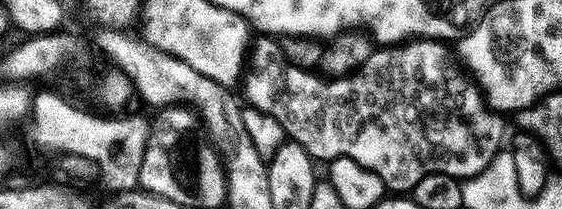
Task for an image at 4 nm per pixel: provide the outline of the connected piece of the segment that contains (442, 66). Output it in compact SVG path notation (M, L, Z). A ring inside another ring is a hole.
M274 37L260 39L253 50L253 66L250 65L245 76L246 101L273 116L273 120L281 124L284 135L301 144L313 160L323 161L323 164L331 163L334 158L357 160L361 168L377 172L388 191L409 192L417 180L425 180L430 174L444 174L460 180L477 176L504 145L504 115L487 105L483 91L465 73L456 55L443 47L446 45L442 41L404 40L387 44L375 49L360 70L330 78L315 70L290 65L283 57L282 45Z

